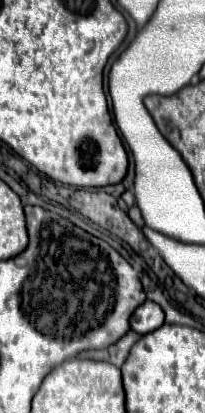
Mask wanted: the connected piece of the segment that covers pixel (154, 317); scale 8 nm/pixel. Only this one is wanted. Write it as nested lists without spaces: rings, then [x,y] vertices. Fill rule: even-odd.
[[[153,301],[141,303],[141,305],[135,309],[133,317],[131,317],[131,329],[137,331],[137,333],[141,333],[141,335],[159,329],[163,323],[165,323],[165,313],[163,313],[163,309],[161,309],[157,303],[153,303]]]

